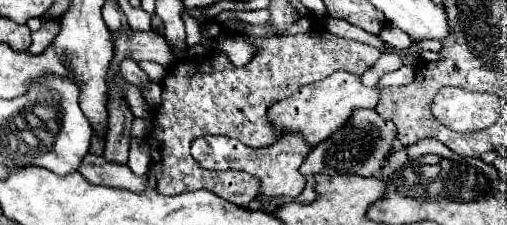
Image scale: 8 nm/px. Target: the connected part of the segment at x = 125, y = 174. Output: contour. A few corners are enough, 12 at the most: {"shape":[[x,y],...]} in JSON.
{"shape":[[87,155],[79,173],[95,185],[133,193],[147,189],[147,177],[135,175],[97,155]]}

